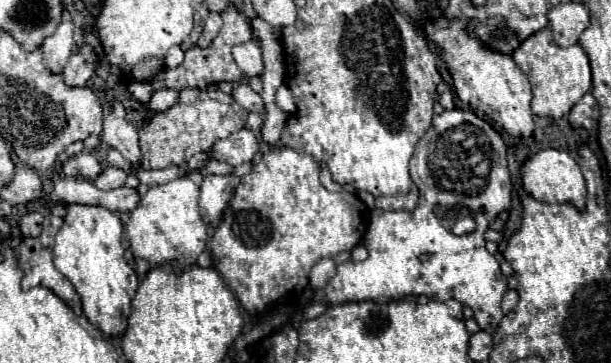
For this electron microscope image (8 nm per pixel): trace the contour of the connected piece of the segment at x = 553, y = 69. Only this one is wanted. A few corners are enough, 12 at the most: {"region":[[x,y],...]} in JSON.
{"region":[[547,27],[513,59],[531,83],[531,111],[561,119],[587,91],[581,45],[549,41]]}

